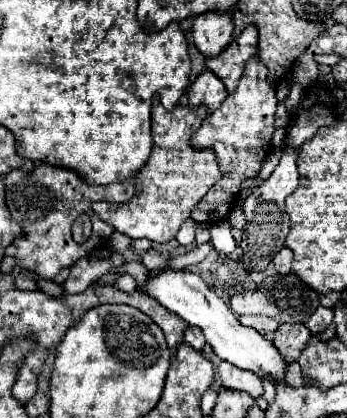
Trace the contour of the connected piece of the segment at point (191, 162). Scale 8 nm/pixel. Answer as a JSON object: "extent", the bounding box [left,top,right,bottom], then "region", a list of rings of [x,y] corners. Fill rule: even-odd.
{"extent":[93,97,223,243],"region":[[[153,97],[153,107],[151,107],[151,135],[153,135],[153,151],[151,157],[147,161],[147,165],[143,167],[143,171],[137,175],[137,179],[133,179],[135,183],[135,197],[127,203],[93,203],[93,211],[95,215],[113,225],[115,231],[131,237],[131,239],[149,239],[149,241],[157,241],[157,243],[167,243],[171,239],[175,239],[179,227],[183,221],[189,219],[193,207],[203,199],[203,195],[223,177],[215,159],[215,153],[211,149],[193,149],[189,139],[191,135],[199,129],[199,125],[203,123],[207,115],[205,107],[199,107],[197,111],[191,111],[189,107],[175,107],[173,111],[165,111],[165,107],[159,103],[159,97]]]}

